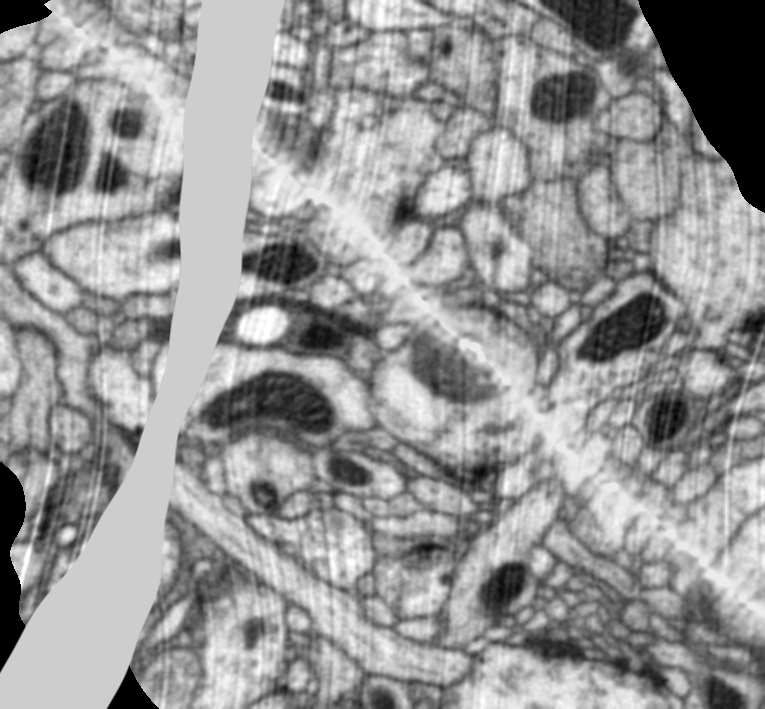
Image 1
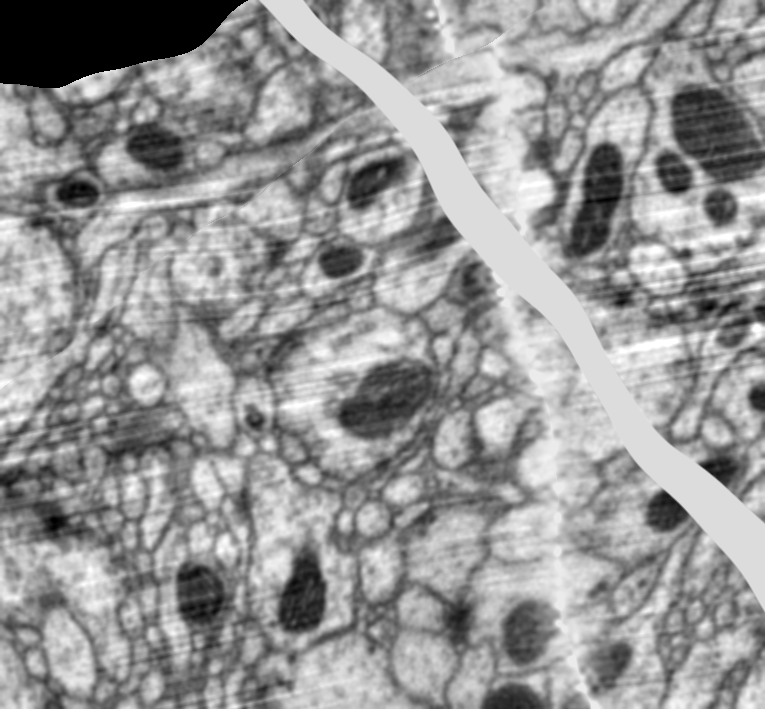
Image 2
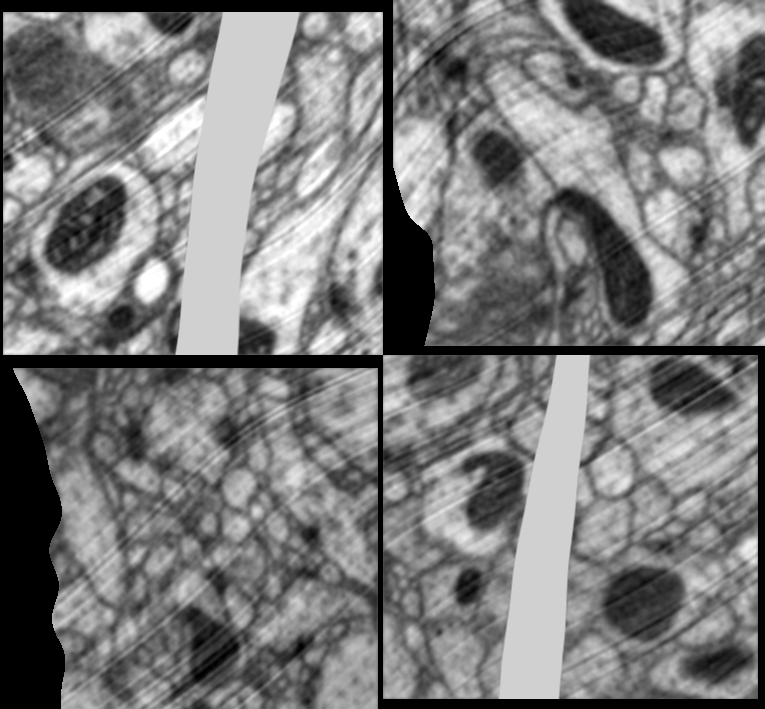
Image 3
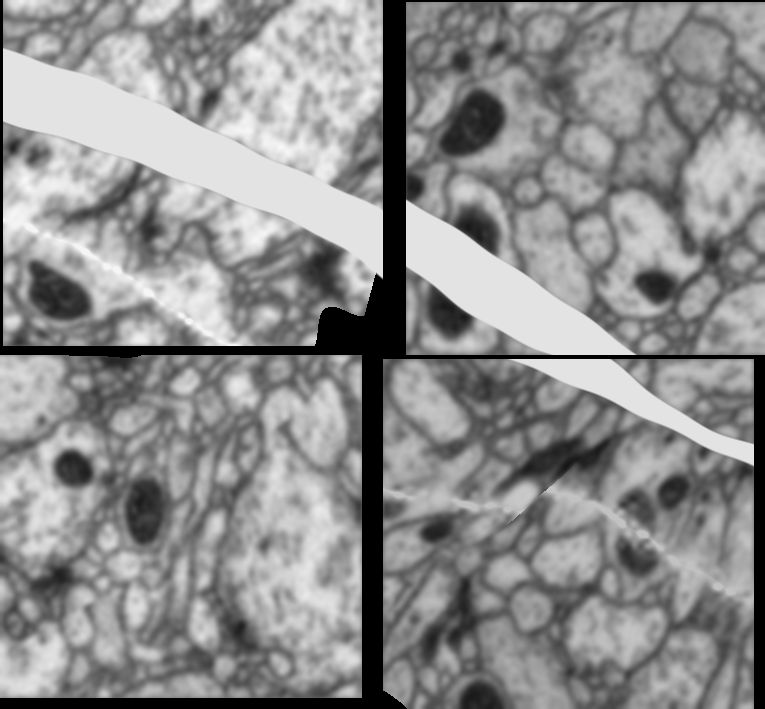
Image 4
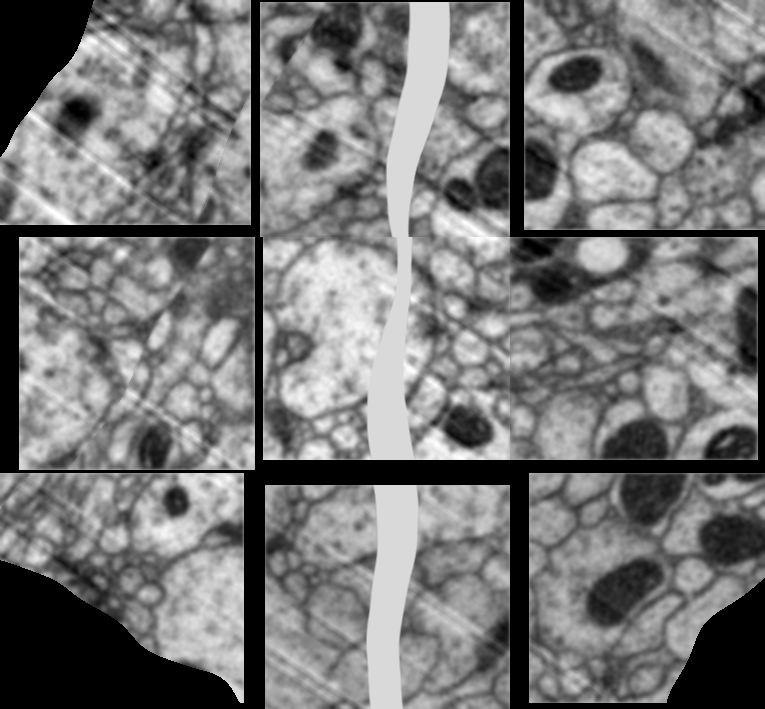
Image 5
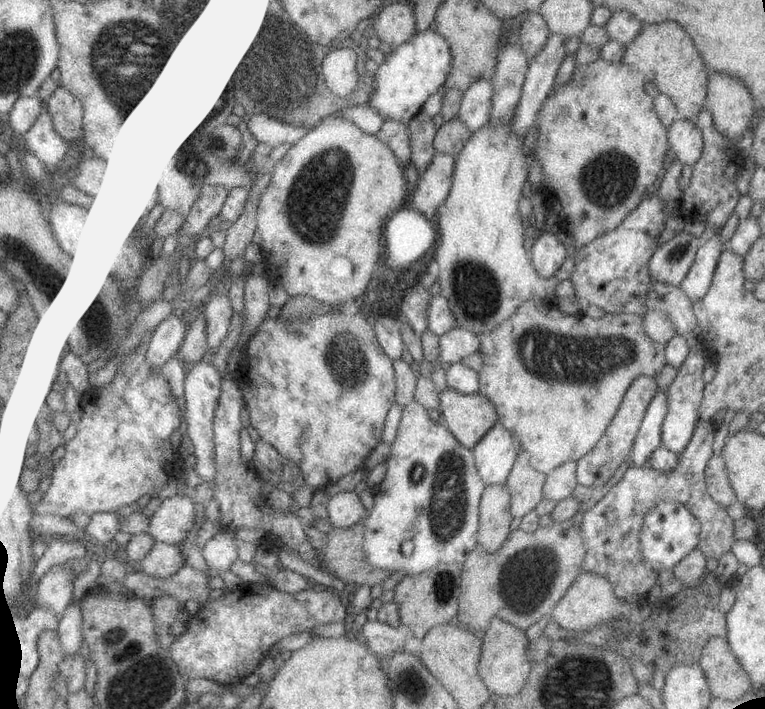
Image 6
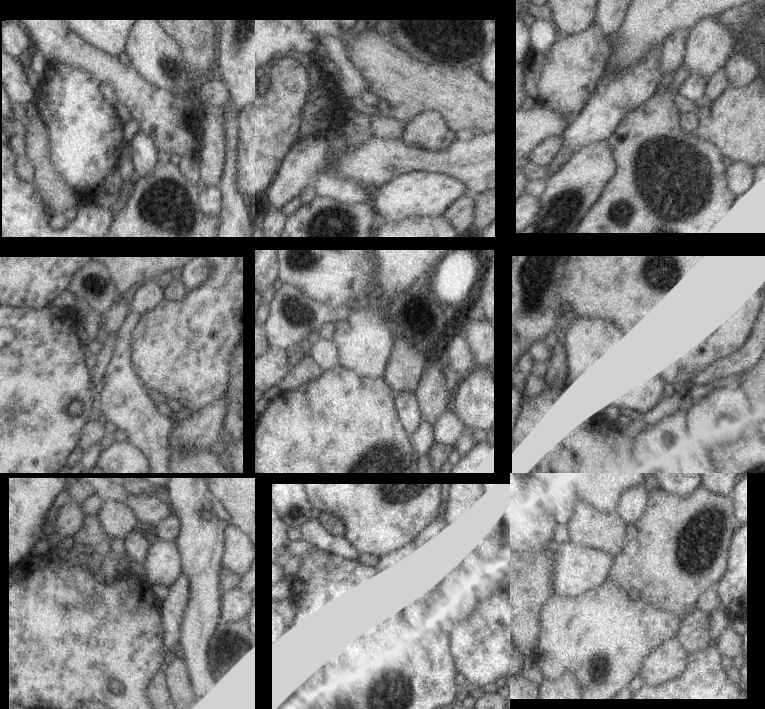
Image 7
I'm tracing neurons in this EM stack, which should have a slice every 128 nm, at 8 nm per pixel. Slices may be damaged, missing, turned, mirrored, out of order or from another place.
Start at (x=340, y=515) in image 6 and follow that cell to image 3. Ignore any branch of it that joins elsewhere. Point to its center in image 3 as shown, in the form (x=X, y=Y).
(x=394, y=486)

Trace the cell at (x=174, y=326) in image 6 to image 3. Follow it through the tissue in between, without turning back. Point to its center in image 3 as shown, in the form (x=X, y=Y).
(x=664, y=336)

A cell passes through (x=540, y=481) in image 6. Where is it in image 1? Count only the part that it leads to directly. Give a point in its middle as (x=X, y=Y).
(x=461, y=125)

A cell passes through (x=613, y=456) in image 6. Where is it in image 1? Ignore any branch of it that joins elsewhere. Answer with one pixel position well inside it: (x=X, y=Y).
(x=379, y=60)

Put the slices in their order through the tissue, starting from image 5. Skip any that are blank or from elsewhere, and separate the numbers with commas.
5, 4, 7, 2, 1, 3, 6

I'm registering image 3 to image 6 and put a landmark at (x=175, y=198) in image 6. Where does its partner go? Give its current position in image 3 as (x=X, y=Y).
(x=726, y=177)

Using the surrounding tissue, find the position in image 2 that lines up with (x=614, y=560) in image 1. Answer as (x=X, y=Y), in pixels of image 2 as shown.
(x=116, y=464)

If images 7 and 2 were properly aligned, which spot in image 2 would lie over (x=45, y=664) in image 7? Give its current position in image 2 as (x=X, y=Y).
(x=27, y=585)

